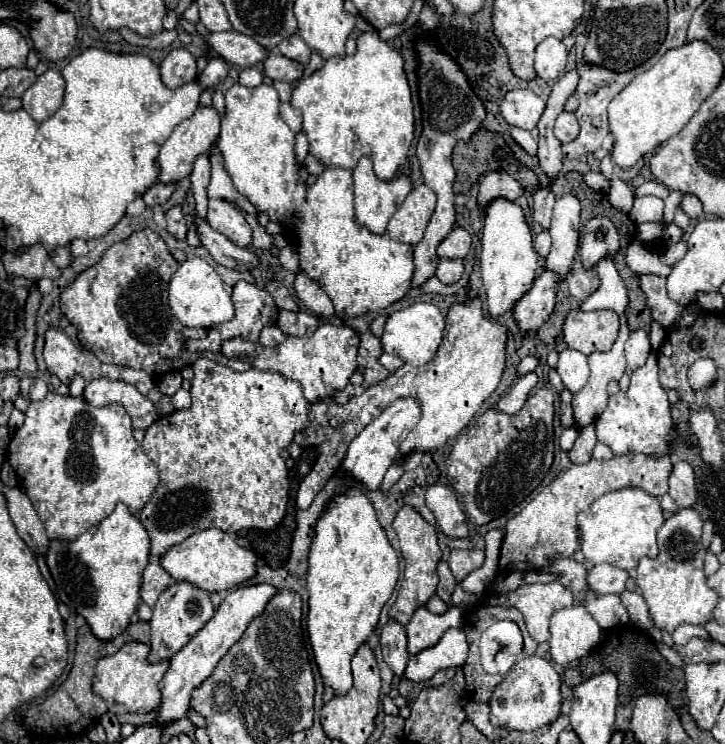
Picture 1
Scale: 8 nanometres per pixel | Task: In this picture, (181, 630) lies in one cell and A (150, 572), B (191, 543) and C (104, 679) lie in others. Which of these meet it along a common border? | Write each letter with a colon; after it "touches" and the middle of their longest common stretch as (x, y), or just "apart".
A: touches (161, 592)
B: touches (194, 584)
C: touches (151, 660)

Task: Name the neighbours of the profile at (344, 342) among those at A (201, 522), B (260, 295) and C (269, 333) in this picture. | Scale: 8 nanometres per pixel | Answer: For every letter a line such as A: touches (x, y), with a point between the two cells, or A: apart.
A: touches (292, 380)
B: touches (237, 336)
C: touches (263, 344)

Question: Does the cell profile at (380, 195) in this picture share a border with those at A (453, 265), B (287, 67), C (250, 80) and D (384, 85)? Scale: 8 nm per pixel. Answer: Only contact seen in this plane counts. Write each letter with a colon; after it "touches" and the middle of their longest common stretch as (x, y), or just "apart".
A: apart
B: apart
C: apart
D: touches (374, 169)

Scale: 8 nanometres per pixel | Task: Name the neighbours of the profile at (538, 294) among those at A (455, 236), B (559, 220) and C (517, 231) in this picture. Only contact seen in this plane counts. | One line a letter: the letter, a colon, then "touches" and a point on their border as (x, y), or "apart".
A: apart
B: touches (554, 271)
C: touches (527, 290)

